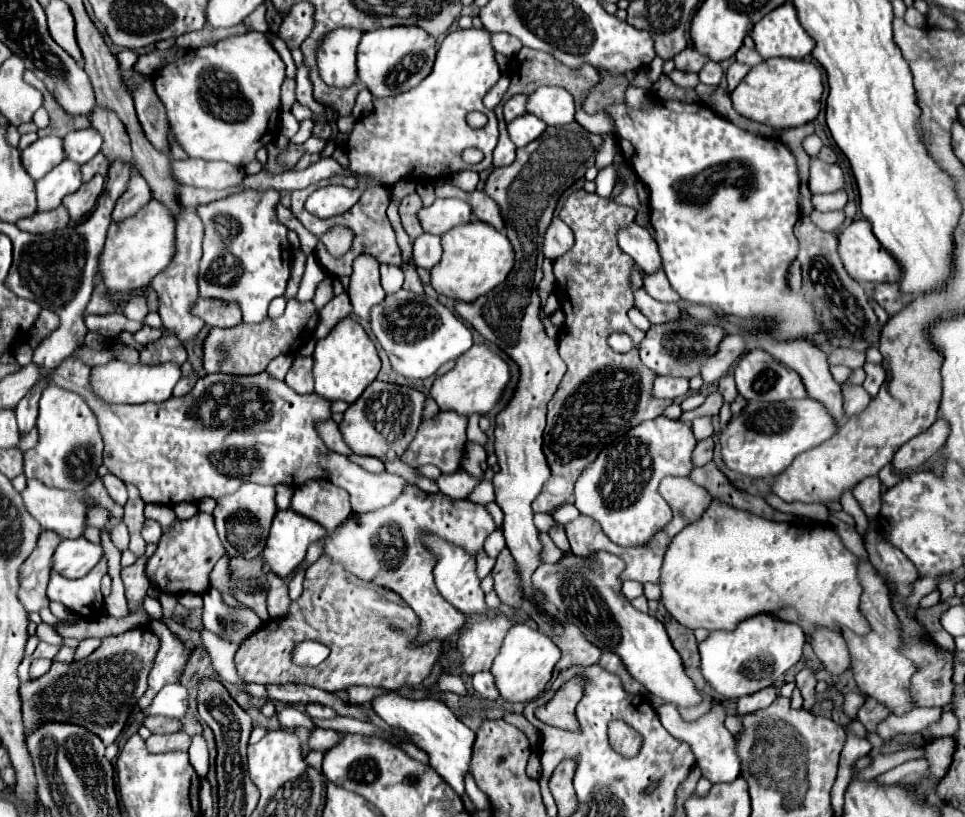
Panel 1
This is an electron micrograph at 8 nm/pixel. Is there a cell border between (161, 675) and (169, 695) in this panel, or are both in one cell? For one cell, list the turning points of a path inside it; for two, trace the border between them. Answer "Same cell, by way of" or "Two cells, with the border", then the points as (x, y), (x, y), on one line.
Two cells, with the border (141, 709), (150, 706), (150, 704), (153, 702), (153, 699), (160, 693), (160, 690), (162, 690), (164, 686), (178, 683)

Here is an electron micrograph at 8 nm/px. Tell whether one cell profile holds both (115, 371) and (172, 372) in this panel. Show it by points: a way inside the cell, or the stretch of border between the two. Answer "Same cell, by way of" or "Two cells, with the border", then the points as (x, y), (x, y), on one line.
Same cell, by way of (144, 379)

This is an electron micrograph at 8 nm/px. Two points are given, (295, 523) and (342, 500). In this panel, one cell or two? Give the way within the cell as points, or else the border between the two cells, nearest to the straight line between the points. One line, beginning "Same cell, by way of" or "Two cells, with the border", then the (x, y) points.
Two cells, with the border (289, 509), (302, 514), (302, 516), (307, 516), (310, 520), (318, 521), (327, 531)

